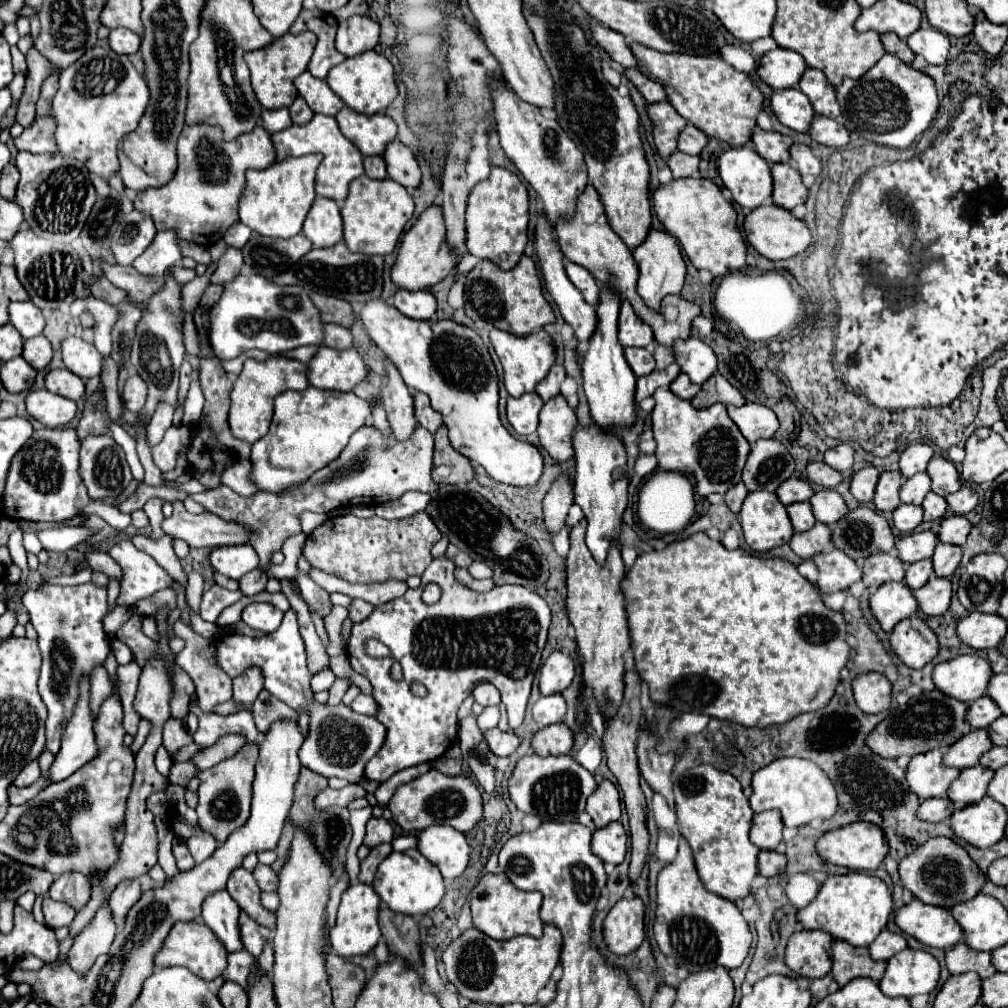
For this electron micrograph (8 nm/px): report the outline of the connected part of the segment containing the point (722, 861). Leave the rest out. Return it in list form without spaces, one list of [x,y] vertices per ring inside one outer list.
[[[701,764],[685,770],[673,778],[673,784],[677,802],[677,826],[691,844],[695,866],[705,888],[733,902],[743,900],[751,894],[753,880],[759,876],[759,848],[749,842],[753,810],[741,790],[741,784],[731,774],[721,772],[711,764]]]

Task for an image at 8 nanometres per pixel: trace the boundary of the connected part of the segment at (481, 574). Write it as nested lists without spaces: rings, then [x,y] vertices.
[[[473,562],[471,568],[469,568],[469,572],[471,572],[473,578],[479,578],[479,580],[483,580],[483,578],[493,578],[491,568],[489,568],[487,564],[483,564],[483,562]]]

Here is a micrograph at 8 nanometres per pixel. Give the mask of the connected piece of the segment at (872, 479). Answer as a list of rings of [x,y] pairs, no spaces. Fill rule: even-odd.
[[[875,466],[863,468],[857,474],[853,474],[851,480],[851,494],[859,500],[859,502],[871,502],[871,498],[875,496],[875,482],[879,482],[879,472]]]

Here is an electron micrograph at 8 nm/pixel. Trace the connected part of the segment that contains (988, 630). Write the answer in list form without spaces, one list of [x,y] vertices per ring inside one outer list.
[[[971,612],[967,618],[961,618],[957,624],[957,636],[967,646],[981,650],[981,648],[995,648],[1007,634],[1007,620],[999,614],[983,614]]]

